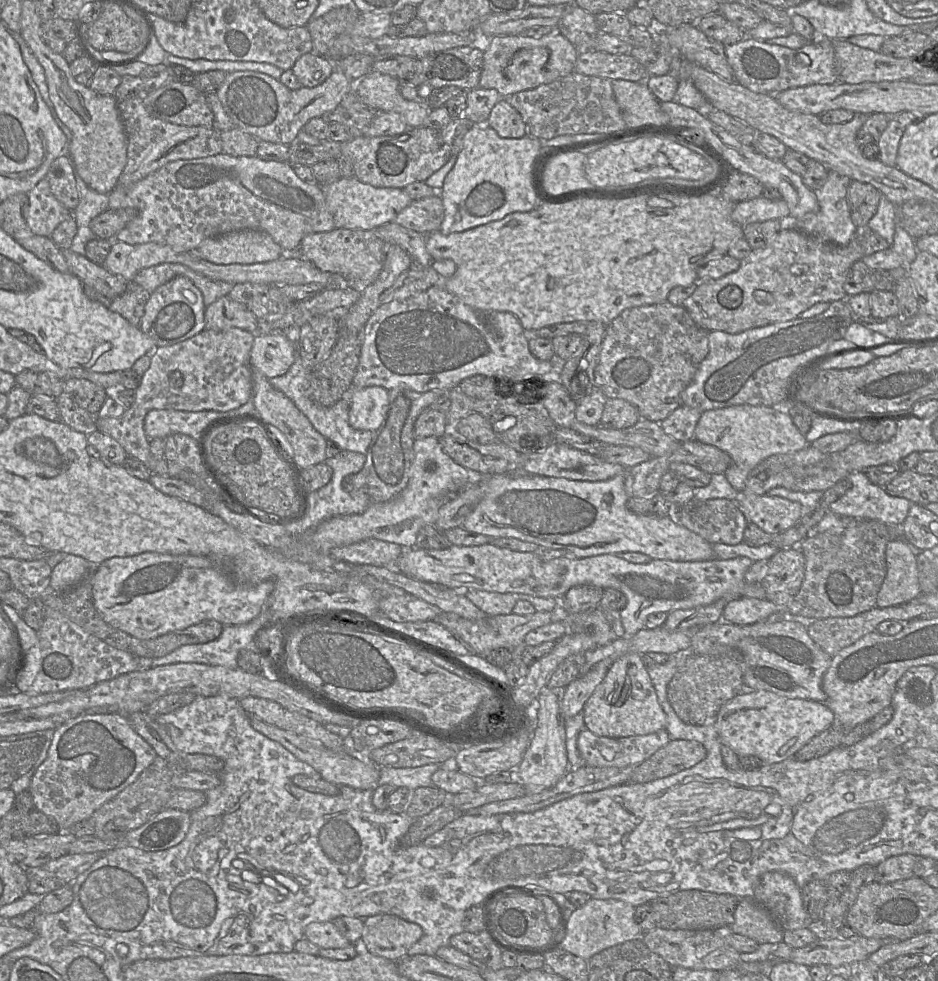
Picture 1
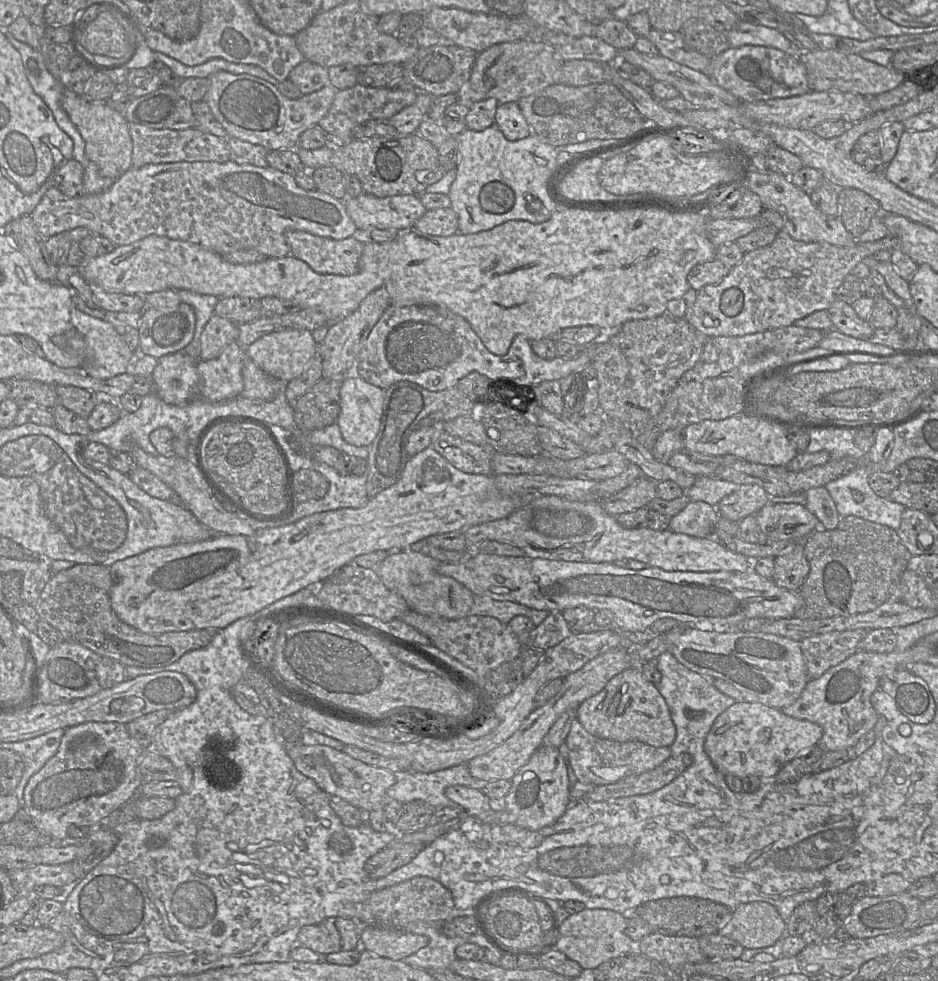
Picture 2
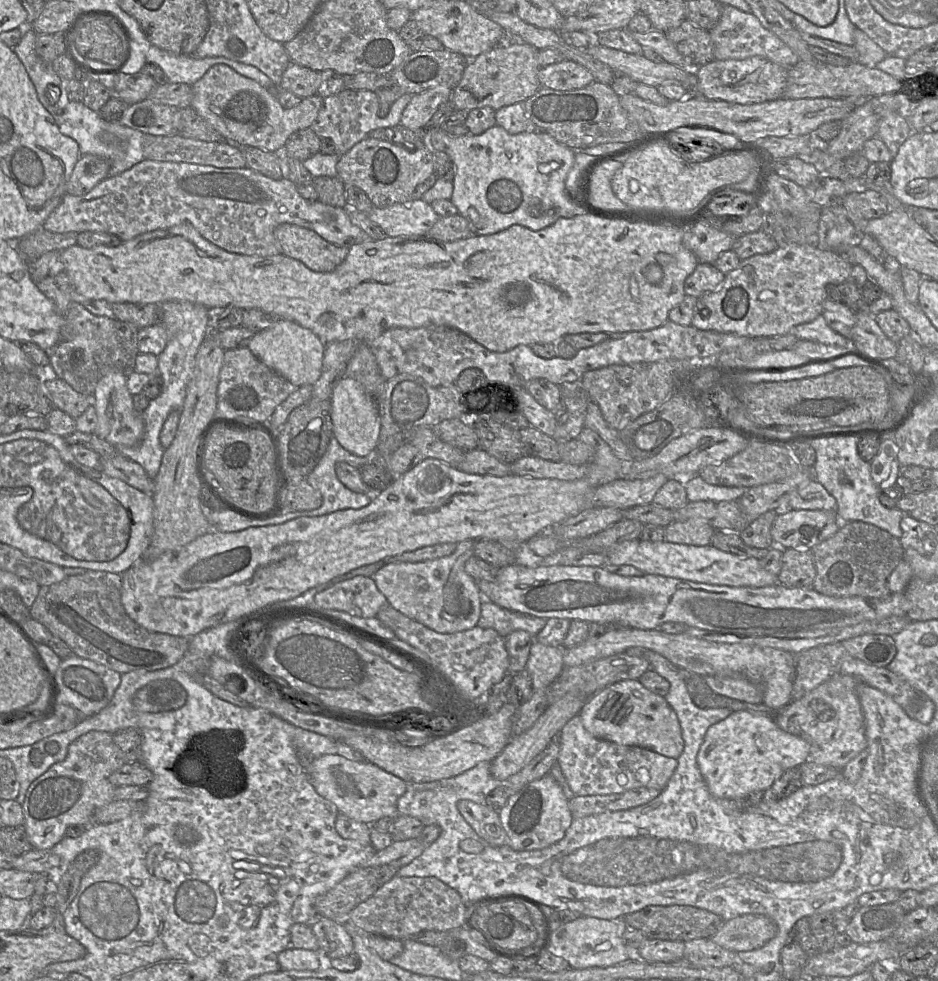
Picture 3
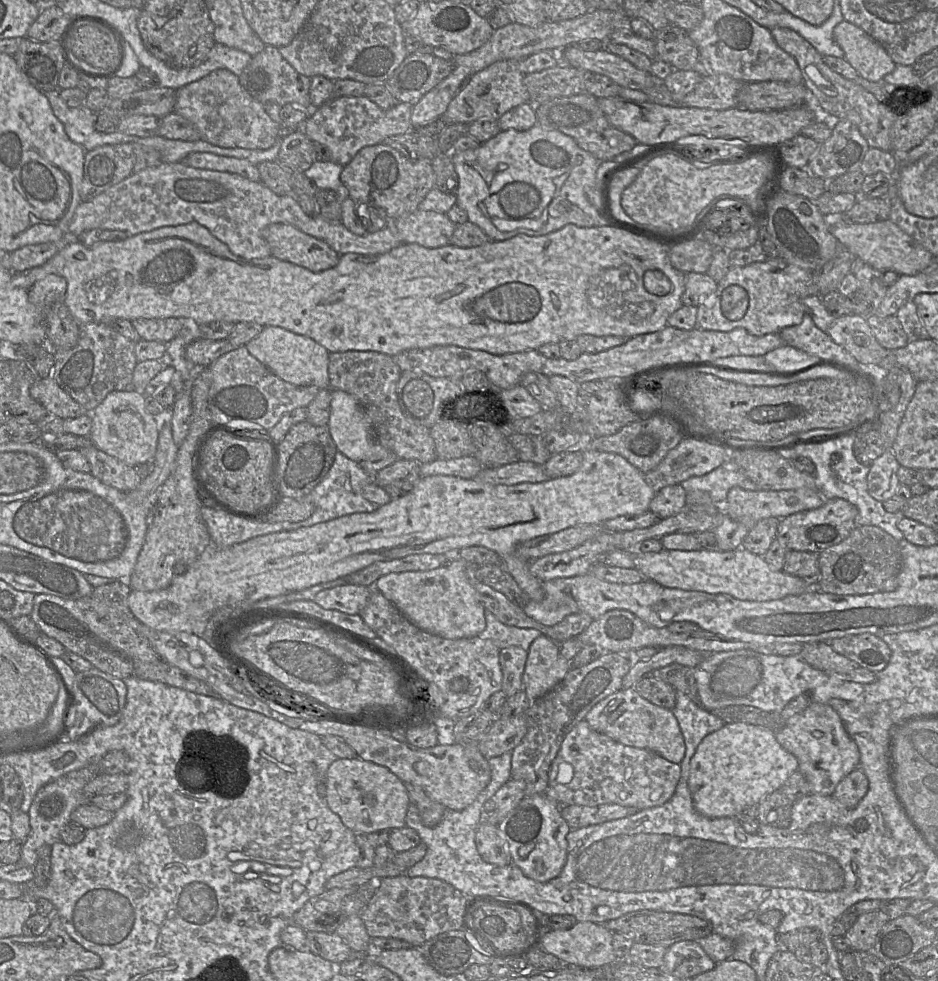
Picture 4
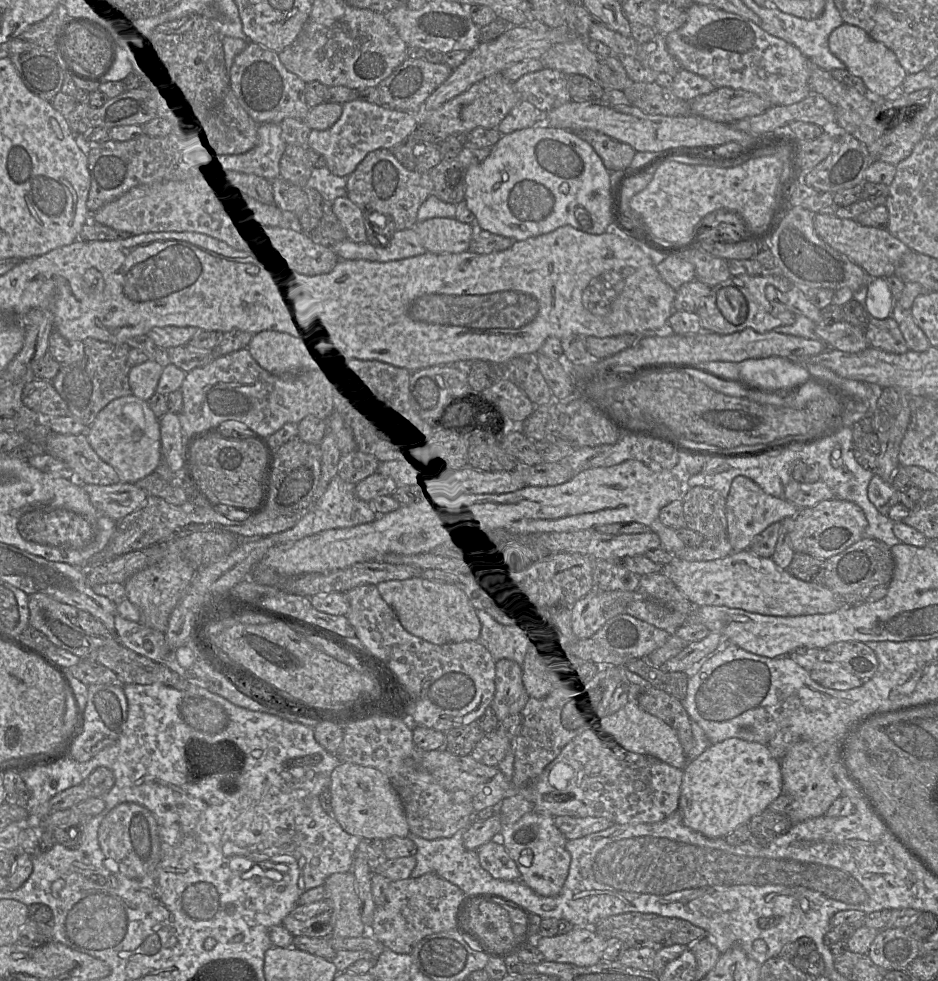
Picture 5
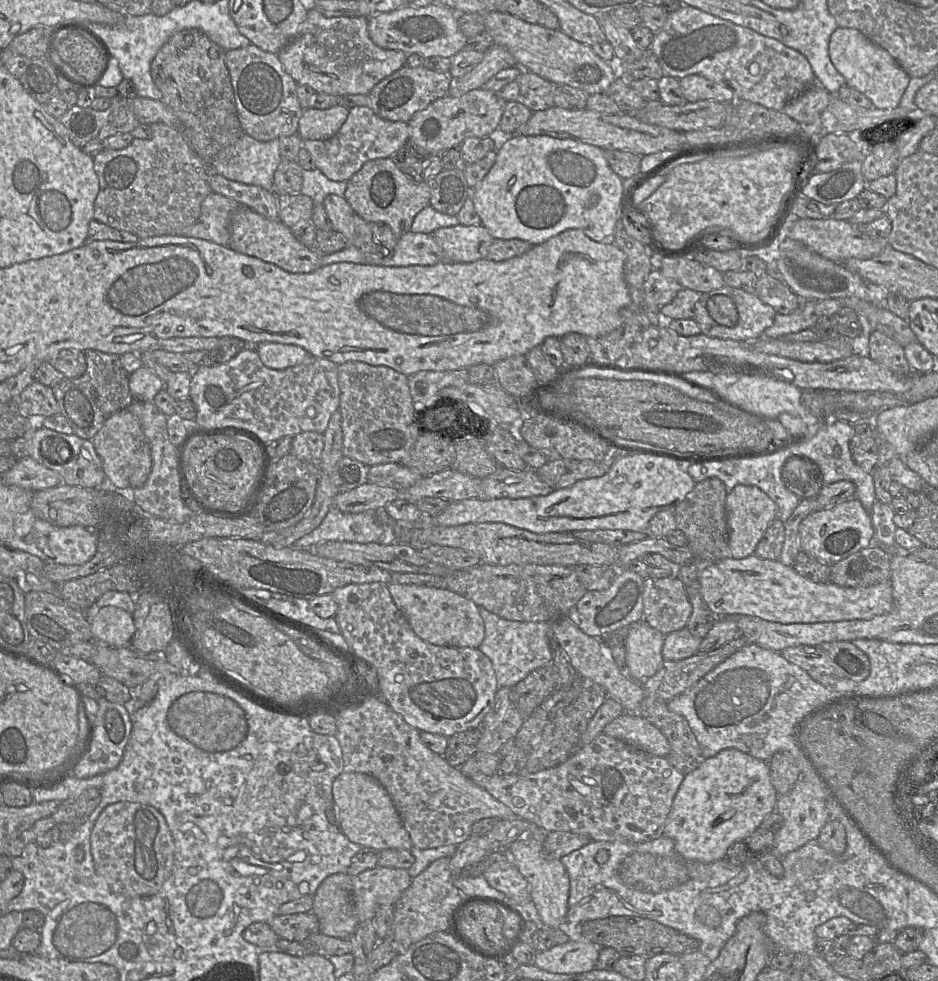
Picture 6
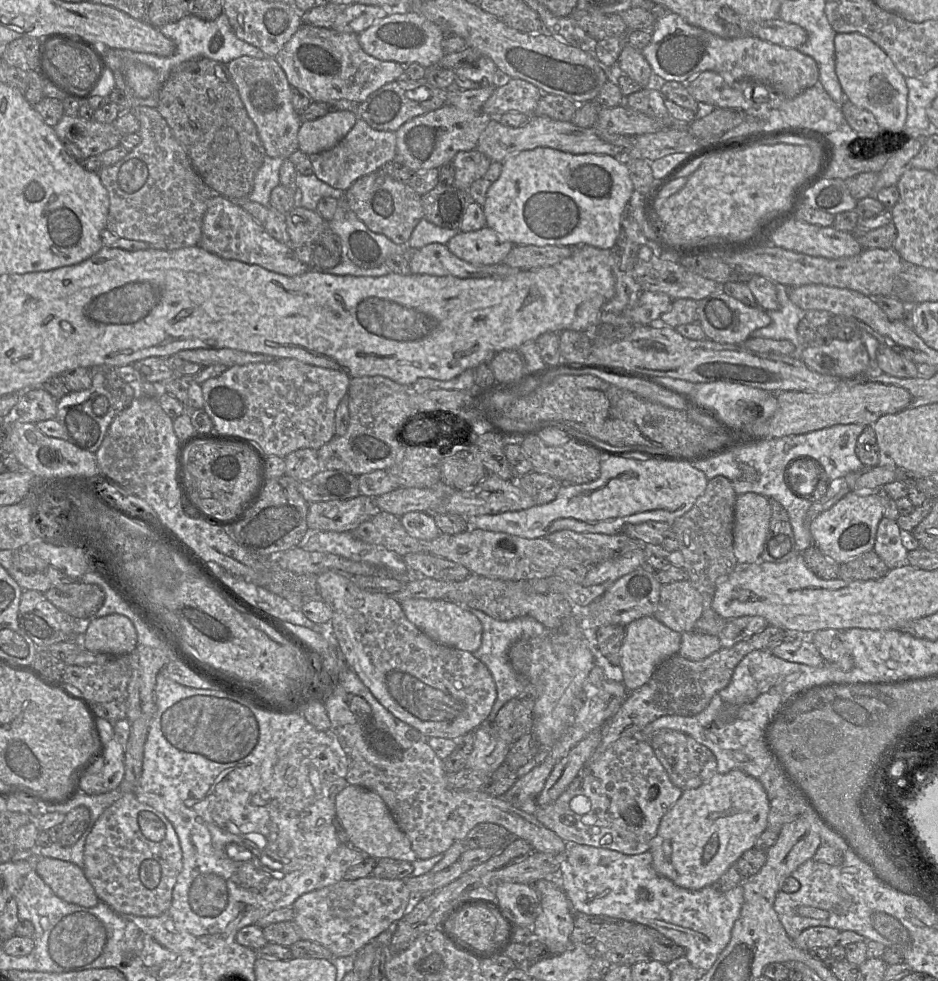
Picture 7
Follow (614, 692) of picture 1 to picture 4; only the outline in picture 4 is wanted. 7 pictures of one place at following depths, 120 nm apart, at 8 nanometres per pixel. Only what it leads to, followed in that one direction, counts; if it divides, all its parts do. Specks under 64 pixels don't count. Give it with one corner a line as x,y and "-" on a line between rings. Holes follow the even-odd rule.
634,687
620,689
599,701
586,715
585,720
596,731
623,745
648,749
666,760
680,764
686,746
674,713
652,704
641,697

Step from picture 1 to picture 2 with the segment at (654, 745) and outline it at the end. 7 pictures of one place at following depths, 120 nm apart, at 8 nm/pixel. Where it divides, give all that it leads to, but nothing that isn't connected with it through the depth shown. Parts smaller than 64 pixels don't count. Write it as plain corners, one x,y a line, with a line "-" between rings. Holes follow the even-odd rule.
576,718
565,740
570,765
579,782
602,786
620,779
650,771
672,756
671,747
654,747
643,742
617,742
593,736

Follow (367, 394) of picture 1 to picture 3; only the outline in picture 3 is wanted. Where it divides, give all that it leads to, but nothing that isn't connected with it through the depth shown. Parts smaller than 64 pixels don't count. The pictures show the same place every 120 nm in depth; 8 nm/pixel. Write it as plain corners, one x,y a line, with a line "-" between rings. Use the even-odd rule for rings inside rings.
341,378
331,396
331,419
333,435
349,452
357,456
368,456
376,448
380,437
380,413
376,400
353,378

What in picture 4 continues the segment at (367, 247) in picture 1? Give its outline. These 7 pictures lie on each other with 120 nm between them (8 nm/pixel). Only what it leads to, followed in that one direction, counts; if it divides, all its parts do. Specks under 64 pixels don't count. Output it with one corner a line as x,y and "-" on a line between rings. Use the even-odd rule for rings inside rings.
274,223
262,230
271,255
282,261
321,272
336,266
340,255
327,243
290,224

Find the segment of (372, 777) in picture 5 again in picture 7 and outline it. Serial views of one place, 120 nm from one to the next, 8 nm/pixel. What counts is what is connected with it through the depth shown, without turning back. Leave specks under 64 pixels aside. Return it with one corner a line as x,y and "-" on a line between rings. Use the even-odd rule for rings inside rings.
347,785
335,798
336,815
352,846
377,859
393,858
413,863
417,859
408,836
399,828
388,806
375,792

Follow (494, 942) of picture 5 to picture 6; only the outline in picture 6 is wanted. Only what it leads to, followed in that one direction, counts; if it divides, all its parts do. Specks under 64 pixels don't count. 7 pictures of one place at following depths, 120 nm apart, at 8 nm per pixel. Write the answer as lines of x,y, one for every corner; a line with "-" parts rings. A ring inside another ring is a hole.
473,901
458,914
455,929
478,948
497,952
505,947
507,941
503,935
503,923
498,906

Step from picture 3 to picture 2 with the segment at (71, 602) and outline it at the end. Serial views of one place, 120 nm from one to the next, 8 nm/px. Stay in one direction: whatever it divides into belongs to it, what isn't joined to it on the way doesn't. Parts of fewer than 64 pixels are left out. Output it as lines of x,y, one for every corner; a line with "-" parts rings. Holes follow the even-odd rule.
75,564
61,572
53,574
34,605
40,619
49,623
60,632
65,641
77,643
98,655
113,659
122,665
141,668
168,666
176,662
185,653
206,647
218,630
203,629
186,632
167,632
160,635
143,633
123,621
115,614
110,603
113,576
108,567
102,565

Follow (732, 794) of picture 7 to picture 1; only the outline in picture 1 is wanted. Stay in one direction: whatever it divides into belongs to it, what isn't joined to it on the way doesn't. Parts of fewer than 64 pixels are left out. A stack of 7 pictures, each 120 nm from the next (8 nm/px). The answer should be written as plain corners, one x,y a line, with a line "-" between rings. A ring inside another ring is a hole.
752,691
737,694
719,710
715,728
720,740
738,756
756,756
765,764
782,762
835,723
835,715
825,703
791,699
774,692

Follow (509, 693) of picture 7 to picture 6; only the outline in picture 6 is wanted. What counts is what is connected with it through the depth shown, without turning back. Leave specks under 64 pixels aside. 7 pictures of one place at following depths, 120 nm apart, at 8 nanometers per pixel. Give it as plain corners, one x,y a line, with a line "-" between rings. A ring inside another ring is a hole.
479,608
484,622
484,640
478,649
492,662
498,688
513,688
532,671
552,664
550,623
509,621

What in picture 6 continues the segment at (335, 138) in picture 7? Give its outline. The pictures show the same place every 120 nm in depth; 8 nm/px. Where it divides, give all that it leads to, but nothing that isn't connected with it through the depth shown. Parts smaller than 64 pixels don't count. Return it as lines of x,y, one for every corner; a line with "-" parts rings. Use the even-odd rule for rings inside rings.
343,106
306,109
299,120
297,133
303,141
329,139
339,131
348,112
349,109

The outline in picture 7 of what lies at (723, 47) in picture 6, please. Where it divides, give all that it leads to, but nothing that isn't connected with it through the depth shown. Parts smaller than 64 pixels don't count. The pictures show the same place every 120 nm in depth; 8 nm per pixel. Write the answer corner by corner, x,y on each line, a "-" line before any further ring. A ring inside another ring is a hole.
668,12
651,31
650,43
640,50
658,81
686,81
704,71
720,74
729,85
738,80
753,80
767,88
775,98
793,98
819,83
817,63
797,49
784,48
751,34
725,39
685,22

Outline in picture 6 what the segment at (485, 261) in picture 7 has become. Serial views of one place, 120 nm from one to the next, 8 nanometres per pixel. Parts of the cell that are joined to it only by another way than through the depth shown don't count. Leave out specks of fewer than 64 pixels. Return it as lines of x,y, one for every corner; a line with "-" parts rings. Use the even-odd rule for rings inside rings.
481,224
443,227
431,235
449,261
460,263
486,258
493,240
489,231

